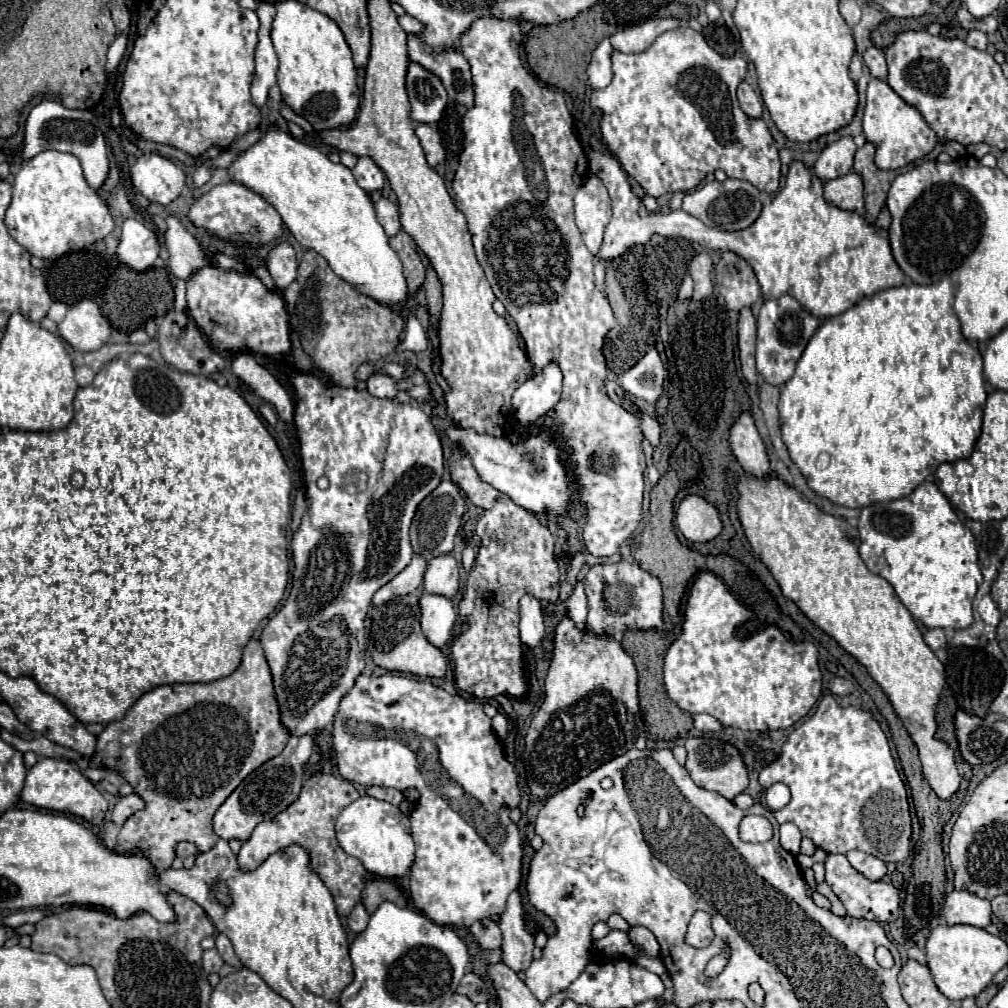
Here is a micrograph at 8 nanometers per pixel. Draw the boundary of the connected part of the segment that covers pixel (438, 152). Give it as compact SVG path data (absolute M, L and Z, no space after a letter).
M418 123L416 125L416 135L420 139L420 145L426 153L426 161L430 167L436 167L440 165L444 159L446 159L446 153L444 153L444 147L442 147L442 139L440 139L440 133L426 125L426 123Z

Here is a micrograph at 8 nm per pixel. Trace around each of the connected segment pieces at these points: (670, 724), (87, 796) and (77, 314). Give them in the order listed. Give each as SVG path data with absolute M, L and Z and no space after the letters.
M630 629L622 637L624 651L634 659L638 669L638 695L640 695L640 707L644 709L644 723L648 727L648 733L658 739L676 739L686 737L692 729L692 715L688 711L682 711L666 693L664 681L662 681L662 665L664 655L670 645L670 635L662 629Z
M40 757L40 761L28 769L26 783L24 783L20 797L22 797L22 801L36 805L40 809L78 815L78 817L90 821L92 825L100 825L108 811L108 803L106 803L104 795L98 791L98 787L90 779L86 779L74 763L70 763L66 759Z
M82 299L74 307L70 307L68 315L58 325L58 331L76 351L96 351L112 335L108 319L90 299Z

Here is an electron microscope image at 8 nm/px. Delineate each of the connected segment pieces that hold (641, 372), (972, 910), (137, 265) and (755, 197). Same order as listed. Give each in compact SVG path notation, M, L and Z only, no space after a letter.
M650 349L632 369L624 373L622 389L648 403L656 403L656 399L662 395L664 379L666 371L660 355L656 349Z
M954 889L944 899L944 919L948 925L966 923L974 927L986 927L992 921L990 901L980 899L978 895L966 889Z
M126 219L118 245L118 259L136 271L146 271L154 265L160 253L158 235L138 219Z
M726 179L724 183L720 181L712 181L712 183L704 183L702 187L688 191L682 199L682 211L686 211L688 215L700 219L704 225L712 227L712 229L720 229L720 231L742 231L746 227L750 227L760 211L762 211L762 203L760 203L760 191L748 183L748 181L738 181L738 179Z

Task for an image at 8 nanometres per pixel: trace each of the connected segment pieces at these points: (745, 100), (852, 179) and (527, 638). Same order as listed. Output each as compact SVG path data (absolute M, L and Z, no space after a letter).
M742 81L738 85L738 101L740 101L740 107L742 111L748 115L748 117L762 117L763 113L763 101L760 95L746 83Z
M848 173L844 177L832 179L824 183L824 197L826 201L854 211L858 215L864 215L864 183L858 173Z
M524 595L520 599L520 639L530 649L542 645L546 639L542 605L532 595Z

